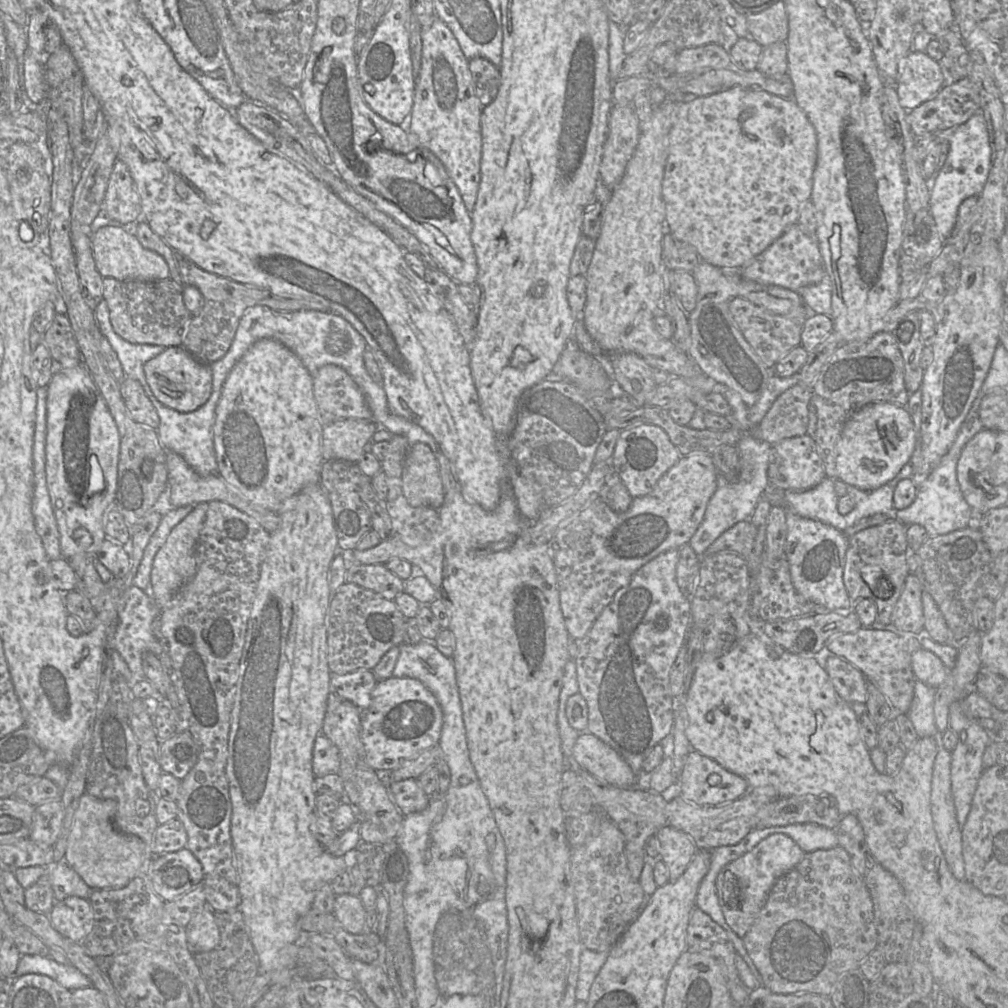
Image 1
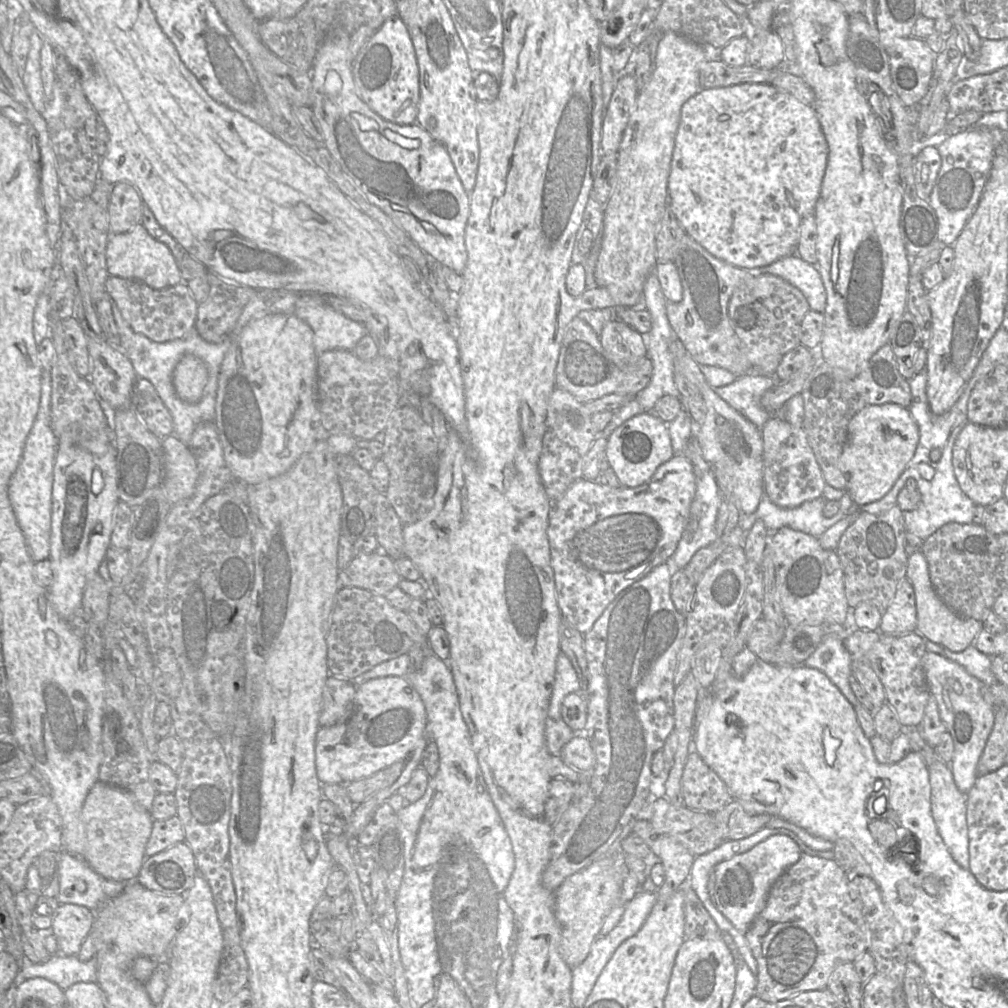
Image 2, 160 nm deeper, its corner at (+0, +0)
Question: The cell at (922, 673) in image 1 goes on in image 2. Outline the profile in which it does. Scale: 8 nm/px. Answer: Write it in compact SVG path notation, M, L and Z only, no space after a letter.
M925 652L923 668L929 691L936 699L941 721L953 739L954 753L949 765L954 782L966 795L978 777L977 764L994 725L995 708L991 705L988 687L961 665L936 653Z

